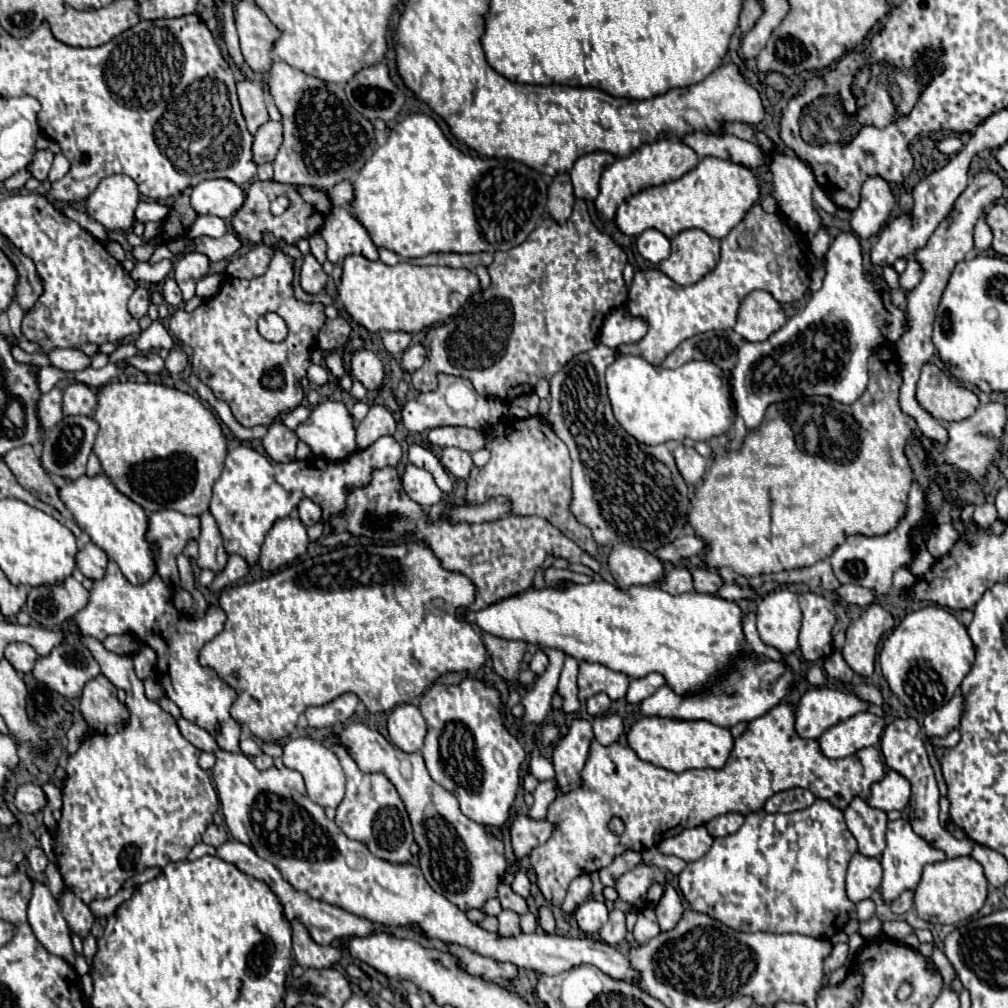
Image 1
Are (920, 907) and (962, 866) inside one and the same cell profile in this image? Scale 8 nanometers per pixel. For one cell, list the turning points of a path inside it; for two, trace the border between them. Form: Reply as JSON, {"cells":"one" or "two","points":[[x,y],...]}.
{"cells":"one","points":[[921,900],[940,879]]}

